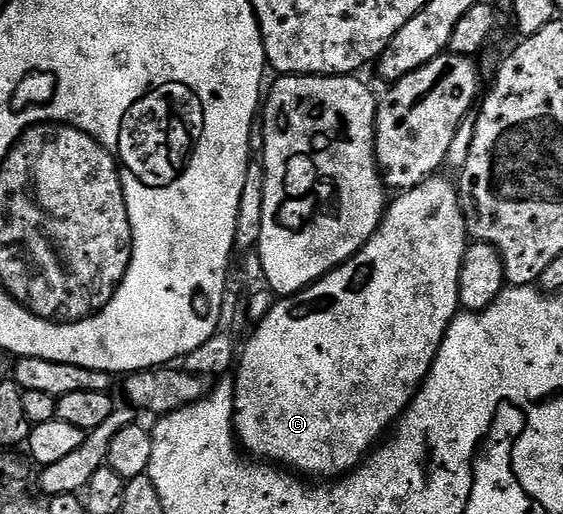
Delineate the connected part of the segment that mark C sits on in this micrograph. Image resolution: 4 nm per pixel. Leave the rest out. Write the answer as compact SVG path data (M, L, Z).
M441 174L431 176L419 187L402 191L398 195L401 197L386 207L381 225L377 227L373 237L349 261L340 264L323 279L310 284L301 292L278 299L273 309L262 320L256 321L254 328L257 329L254 330L253 337L246 342L245 349L243 347L240 349L239 363L235 368L237 380L235 379L233 390L233 430L237 434L240 447L246 453L262 461L284 466L305 478L313 478L309 476L340 478L360 468L366 457L378 447L382 437L409 409L413 397L429 377L429 371L435 362L449 323L459 312L459 270L463 266L463 254L467 247L465 216L461 212L458 185L454 181L452 184L451 181L444 180L443 177Z

